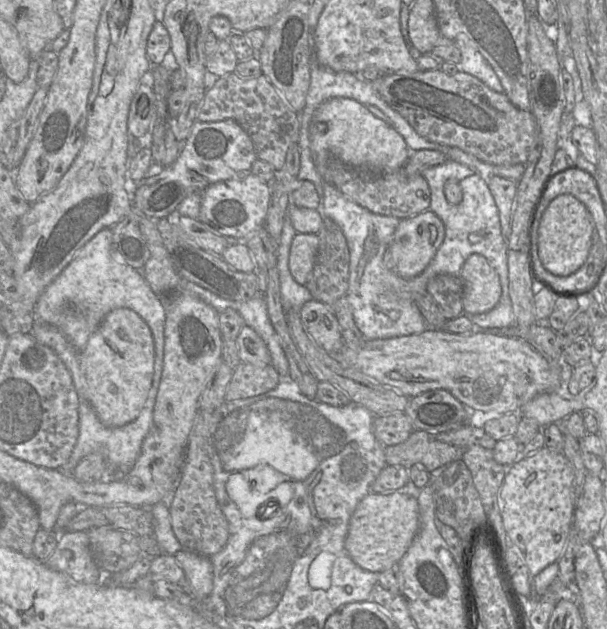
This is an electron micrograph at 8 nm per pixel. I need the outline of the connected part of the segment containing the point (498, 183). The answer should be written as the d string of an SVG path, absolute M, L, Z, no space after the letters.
M493 176L487 180L487 185L498 209L501 232L507 240L511 233L517 183L509 179Z

